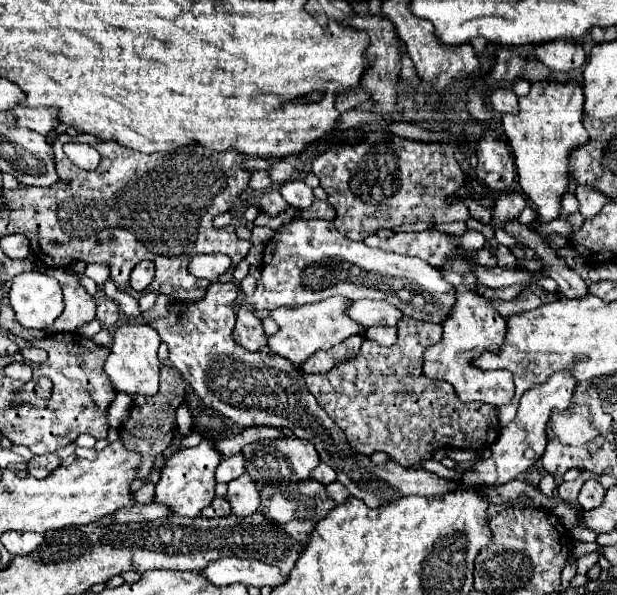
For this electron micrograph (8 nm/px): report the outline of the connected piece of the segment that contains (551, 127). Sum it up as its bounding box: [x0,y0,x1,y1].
[501,81,589,225]

